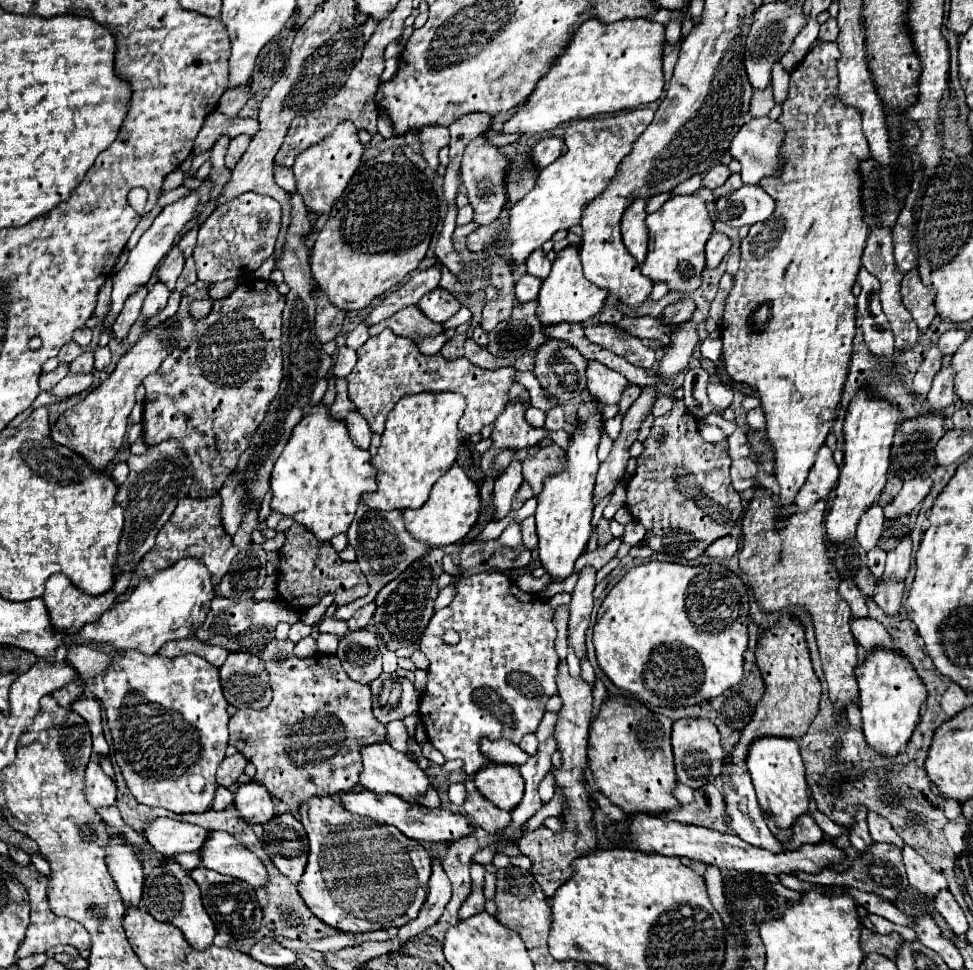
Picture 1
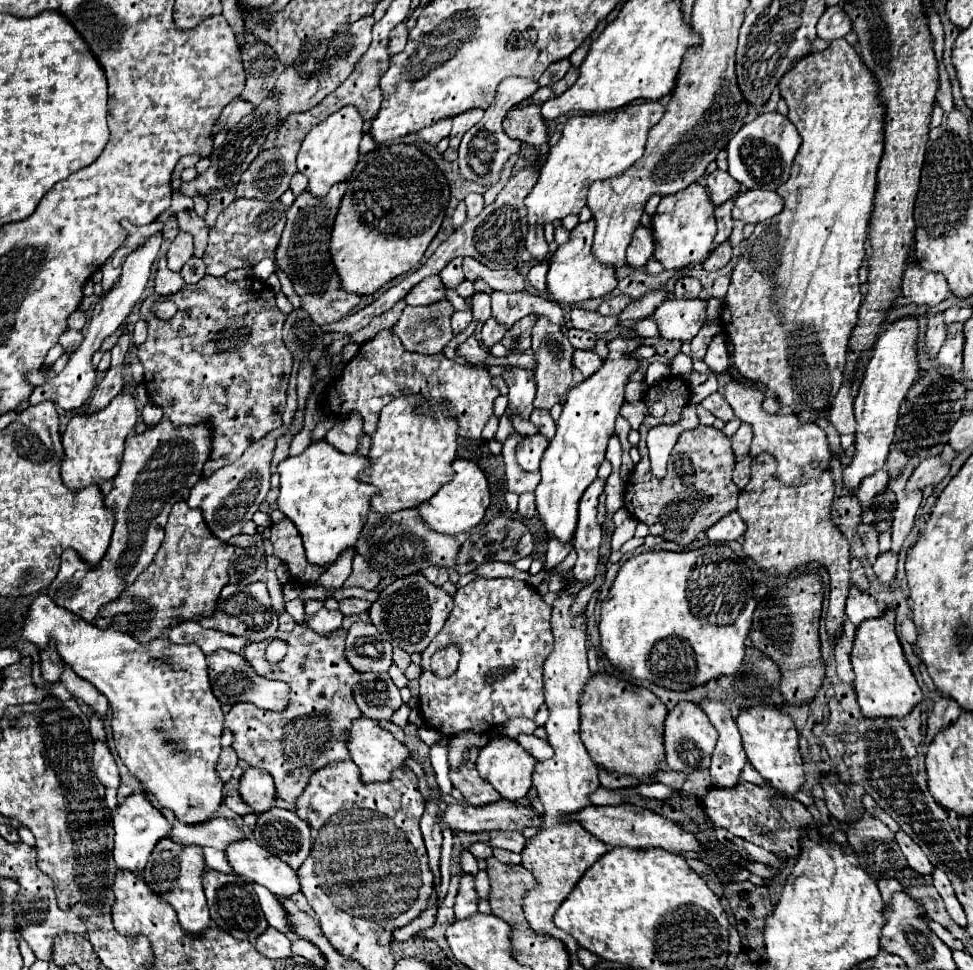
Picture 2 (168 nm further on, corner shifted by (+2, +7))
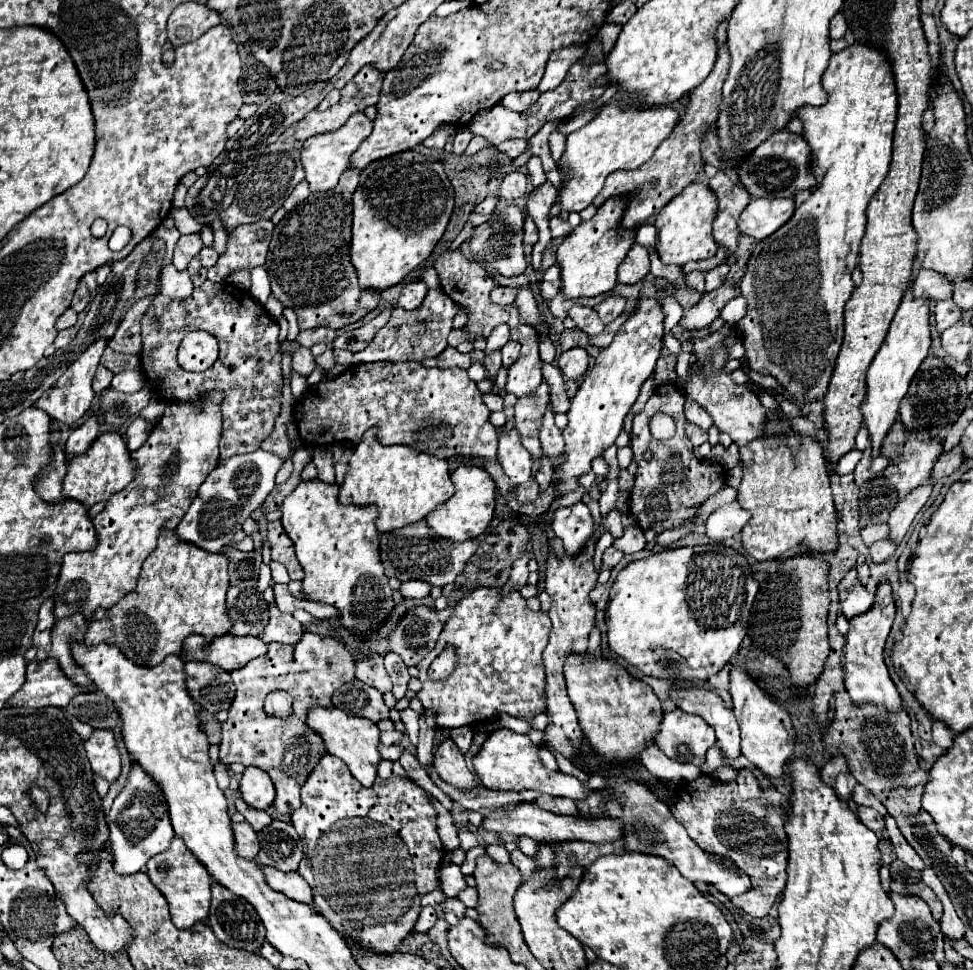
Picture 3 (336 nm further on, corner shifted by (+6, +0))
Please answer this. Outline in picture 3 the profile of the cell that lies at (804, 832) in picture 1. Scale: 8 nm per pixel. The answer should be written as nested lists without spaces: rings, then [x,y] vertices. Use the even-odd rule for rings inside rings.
[[[745,769],[729,783],[707,775],[701,775],[693,783],[681,783],[677,797],[679,801],[671,807],[671,813],[687,829],[689,837],[701,849],[733,859],[751,877],[751,891],[731,901],[753,917],[765,917],[787,881],[787,797],[775,787],[761,789],[757,779]]]

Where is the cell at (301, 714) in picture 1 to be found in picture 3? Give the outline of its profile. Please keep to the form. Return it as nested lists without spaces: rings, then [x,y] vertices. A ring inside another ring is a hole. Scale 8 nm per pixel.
[[[303,633],[299,643],[281,645],[269,643],[269,651],[245,667],[231,671],[235,681],[235,699],[229,707],[229,717],[221,725],[221,761],[225,765],[241,763],[245,767],[253,765],[263,769],[275,789],[277,797],[273,801],[275,811],[289,815],[301,803],[299,791],[307,781],[309,773],[315,769],[319,759],[327,755],[325,743],[319,733],[311,731],[307,725],[307,713],[311,707],[333,707],[333,691],[355,679],[353,657],[347,645],[335,641],[333,637],[321,637],[315,633]],[[261,689],[287,689],[293,697],[293,713],[289,719],[277,719],[261,711]]]

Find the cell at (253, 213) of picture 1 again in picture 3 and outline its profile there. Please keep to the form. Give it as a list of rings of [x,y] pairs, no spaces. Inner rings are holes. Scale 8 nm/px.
[[[269,219],[237,225],[227,235],[227,251],[221,253],[217,263],[207,269],[207,279],[213,283],[221,283],[227,281],[233,271],[251,271],[255,267],[261,267],[265,263],[273,231],[275,223]]]

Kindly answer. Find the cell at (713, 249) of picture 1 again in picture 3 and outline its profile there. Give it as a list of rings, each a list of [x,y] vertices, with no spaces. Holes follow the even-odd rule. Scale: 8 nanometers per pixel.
[[[721,263],[721,265],[713,267],[711,271],[707,271],[707,275],[705,275],[705,291],[713,291],[713,289],[721,287],[723,281],[727,279],[727,275],[729,275],[729,265],[727,263]]]

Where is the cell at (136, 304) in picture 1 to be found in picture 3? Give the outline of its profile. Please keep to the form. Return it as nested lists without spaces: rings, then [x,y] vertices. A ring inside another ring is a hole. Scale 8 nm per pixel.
[[[91,415],[87,417],[85,423],[81,423],[79,427],[75,427],[65,443],[65,449],[67,449],[67,459],[71,455],[79,455],[83,453],[89,443],[93,443],[93,439],[99,435],[99,427],[101,427],[101,421],[99,421],[99,415]]]

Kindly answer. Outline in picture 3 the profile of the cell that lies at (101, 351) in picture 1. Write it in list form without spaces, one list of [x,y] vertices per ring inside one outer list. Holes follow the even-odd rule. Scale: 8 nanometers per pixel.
[[[99,365],[97,367],[97,373],[95,373],[95,379],[93,379],[93,389],[95,391],[107,389],[111,385],[111,377],[113,377],[113,373],[109,369],[105,369],[103,365]]]

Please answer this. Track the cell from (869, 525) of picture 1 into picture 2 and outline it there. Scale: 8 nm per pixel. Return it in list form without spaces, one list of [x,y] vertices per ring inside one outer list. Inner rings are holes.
[[[885,466],[885,468],[879,468],[873,476],[867,476],[867,478],[859,484],[859,488],[855,490],[855,496],[859,498],[859,502],[861,502],[863,506],[867,506],[867,504],[871,504],[873,498],[887,486],[887,482],[889,482],[889,474],[887,474],[887,466]]]

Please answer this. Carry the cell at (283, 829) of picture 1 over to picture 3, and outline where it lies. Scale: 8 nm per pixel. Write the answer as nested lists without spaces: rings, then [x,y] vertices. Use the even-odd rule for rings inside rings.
[[[273,819],[271,825],[259,831],[259,843],[259,863],[279,871],[297,871],[303,857],[303,845],[291,823]]]

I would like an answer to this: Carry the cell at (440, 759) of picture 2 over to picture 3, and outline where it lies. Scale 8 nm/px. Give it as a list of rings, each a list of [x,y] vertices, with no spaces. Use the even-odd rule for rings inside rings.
[[[423,907],[419,918],[415,924],[414,931],[418,933],[425,933],[430,930],[437,921],[436,910],[431,907]]]

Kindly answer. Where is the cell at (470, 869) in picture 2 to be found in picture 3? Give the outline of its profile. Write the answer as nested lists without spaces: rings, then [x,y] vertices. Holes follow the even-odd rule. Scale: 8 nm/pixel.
[[[451,863],[451,867],[445,867],[441,871],[439,879],[441,879],[441,887],[443,887],[445,897],[455,897],[457,893],[461,893],[467,887],[465,875],[461,873],[461,867],[453,865],[453,863]]]

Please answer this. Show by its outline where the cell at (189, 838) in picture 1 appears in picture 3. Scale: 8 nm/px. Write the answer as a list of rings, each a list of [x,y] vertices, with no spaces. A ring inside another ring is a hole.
[[[243,821],[233,825],[233,835],[235,835],[235,853],[241,855],[243,859],[255,859],[257,855],[257,835],[253,827]]]

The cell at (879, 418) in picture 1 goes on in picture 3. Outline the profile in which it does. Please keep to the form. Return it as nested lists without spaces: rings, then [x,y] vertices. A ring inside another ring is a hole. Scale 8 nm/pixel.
[[[907,289],[907,295],[903,297],[903,301],[891,321],[889,333],[867,371],[867,393],[861,403],[861,413],[863,413],[863,425],[869,431],[873,457],[877,457],[881,453],[883,439],[887,437],[889,429],[893,427],[893,423],[899,417],[899,403],[907,395],[909,383],[911,383],[913,375],[917,373],[919,365],[929,355],[929,347],[931,347],[929,301],[913,297],[911,289]]]

